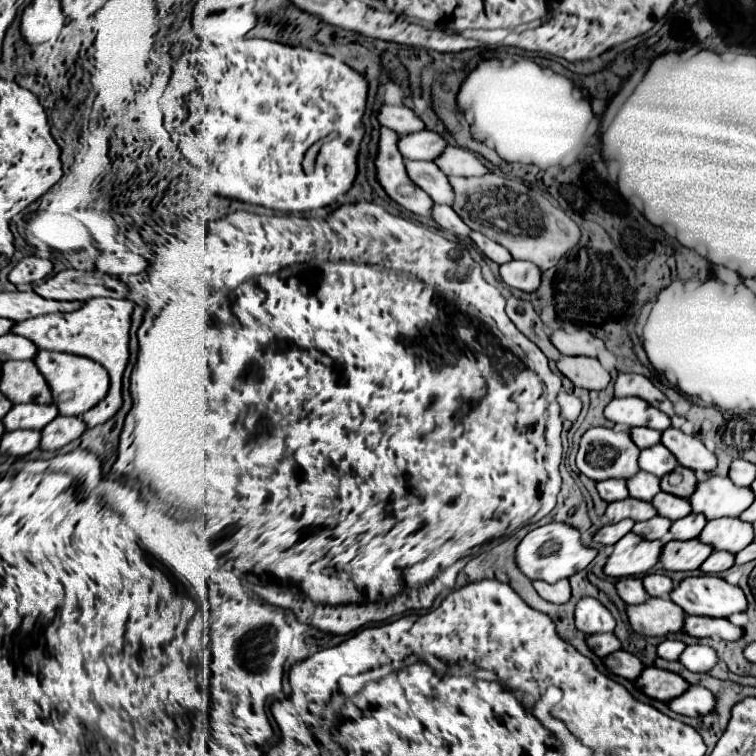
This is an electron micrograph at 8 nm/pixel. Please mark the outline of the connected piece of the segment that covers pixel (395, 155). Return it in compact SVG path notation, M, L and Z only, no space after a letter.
M381 127L375 159L375 177L379 185L385 189L385 193L403 209L419 217L429 217L433 201L431 197L427 197L425 191L413 185L411 179L407 179L405 161L397 149L397 139L399 139L397 133Z

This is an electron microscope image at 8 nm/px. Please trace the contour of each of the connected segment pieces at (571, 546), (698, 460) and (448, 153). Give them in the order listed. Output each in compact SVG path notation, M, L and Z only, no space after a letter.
M547 523L543 527L533 529L521 539L515 551L515 561L525 577L557 583L559 579L569 579L577 571L585 569L595 559L595 555L597 555L595 549L581 545L581 535L575 527L569 527L565 523Z
M669 427L663 431L661 443L675 455L675 459L693 471L705 471L711 473L717 467L715 453L711 453L697 437L685 435L683 431Z
M447 145L447 149L433 161L445 175L461 175L461 177L473 177L473 175L485 175L487 167L479 163L479 159L457 145Z

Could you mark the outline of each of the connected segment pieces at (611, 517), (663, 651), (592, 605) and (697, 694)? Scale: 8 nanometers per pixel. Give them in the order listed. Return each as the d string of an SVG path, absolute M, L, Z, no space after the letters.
M623 499L623 501L613 501L607 505L605 519L607 523L617 523L621 519L633 519L633 521L647 521L655 517L657 511L651 503L639 501L639 499Z
M665 639L665 641L661 641L661 643L657 645L659 657L663 657L663 659L667 659L667 661L677 661L683 649L685 649L685 643L673 641L673 639Z
M583 597L575 607L575 627L585 635L605 633L615 629L615 619L597 599Z
M689 685L689 689L683 695L671 699L667 705L673 713L687 717L701 717L715 709L715 699L709 689L699 685Z

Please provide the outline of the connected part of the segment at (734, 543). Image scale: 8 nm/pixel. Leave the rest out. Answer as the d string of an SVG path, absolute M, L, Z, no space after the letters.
M721 517L707 521L703 533L699 533L699 541L711 545L715 551L739 553L753 541L753 527L737 517Z

